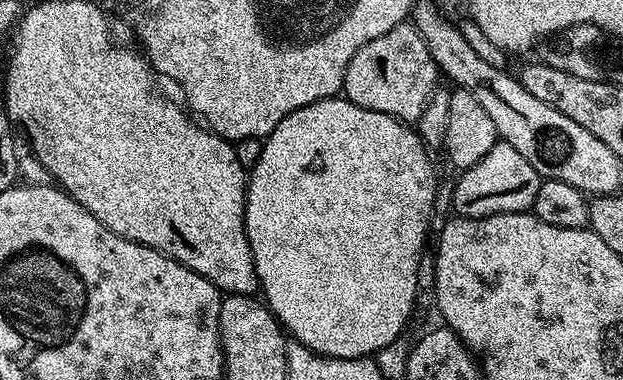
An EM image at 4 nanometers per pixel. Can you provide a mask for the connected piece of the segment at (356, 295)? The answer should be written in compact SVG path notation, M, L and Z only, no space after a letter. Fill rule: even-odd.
M330 98L320 100L319 102L311 102L291 114L287 114L287 118L283 118L283 122L279 122L279 126L275 126L273 133L270 136L264 137L261 153L259 154L259 162L247 176L247 187L245 189L245 229L247 230L247 242L251 246L251 254L255 262L260 295L263 297L265 303L268 304L274 316L276 316L277 321L281 323L282 329L296 343L302 344L305 348L310 348L312 352L317 352L321 356L343 358L344 360L363 360L377 354L373 352L381 352L384 348L391 347L400 338L401 331L404 330L405 323L408 322L409 315L413 312L413 303L417 300L417 279L421 276L421 255L425 252L425 239L429 236L429 223L433 220L433 203L437 200L437 172L433 169L433 160L429 155L431 155L430 149L421 140L421 135L416 127L410 126L406 121L391 118L387 114L379 114L378 112L367 110L363 106L355 106L355 102L344 98Z

